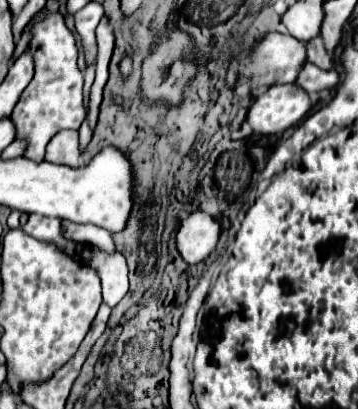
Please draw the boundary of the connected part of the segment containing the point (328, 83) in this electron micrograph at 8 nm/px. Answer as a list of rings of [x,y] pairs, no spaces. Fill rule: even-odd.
[[[307,62],[301,70],[301,76],[297,78],[297,84],[309,92],[311,102],[315,104],[320,100],[321,90],[331,90],[339,84],[339,74],[335,70],[321,70],[315,64]]]

